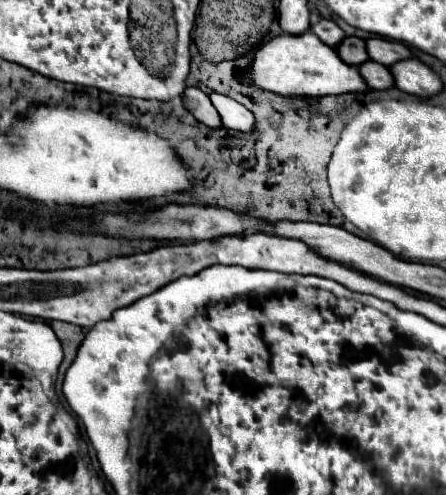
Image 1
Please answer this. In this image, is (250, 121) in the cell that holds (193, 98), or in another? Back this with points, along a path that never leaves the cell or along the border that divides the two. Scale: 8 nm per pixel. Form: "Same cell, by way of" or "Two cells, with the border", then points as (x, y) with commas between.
Two cells, with the border (209, 95), (212, 104), (214, 104), (216, 110), (218, 110), (218, 112), (220, 113), (221, 119), (223, 120), (225, 127)

